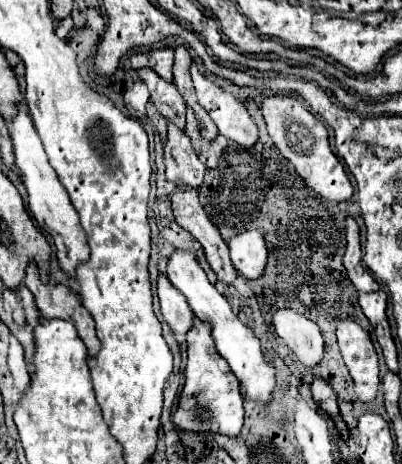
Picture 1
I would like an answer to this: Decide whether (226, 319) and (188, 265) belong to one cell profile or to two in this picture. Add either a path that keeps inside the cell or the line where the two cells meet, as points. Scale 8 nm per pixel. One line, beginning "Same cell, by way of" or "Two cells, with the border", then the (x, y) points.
Same cell, by way of (198, 275)

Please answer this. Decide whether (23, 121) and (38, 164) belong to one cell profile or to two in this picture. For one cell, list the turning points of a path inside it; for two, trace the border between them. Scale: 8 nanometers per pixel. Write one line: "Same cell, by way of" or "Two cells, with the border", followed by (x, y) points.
Same cell, by way of (26, 143)

